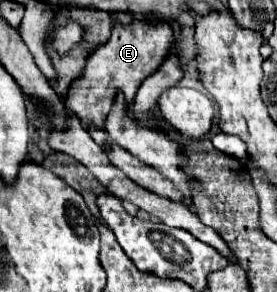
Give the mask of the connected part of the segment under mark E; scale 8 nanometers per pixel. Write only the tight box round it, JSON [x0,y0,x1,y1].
[65,18,173,130]

